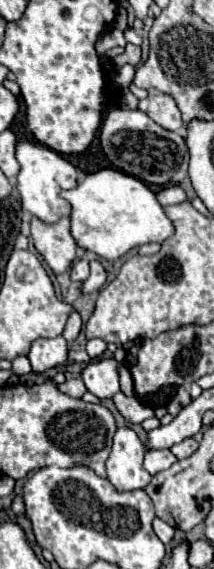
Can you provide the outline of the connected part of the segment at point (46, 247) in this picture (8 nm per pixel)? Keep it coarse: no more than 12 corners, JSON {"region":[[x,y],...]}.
{"region":[[32,218],[32,240],[56,276],[76,260],[68,218]]}

